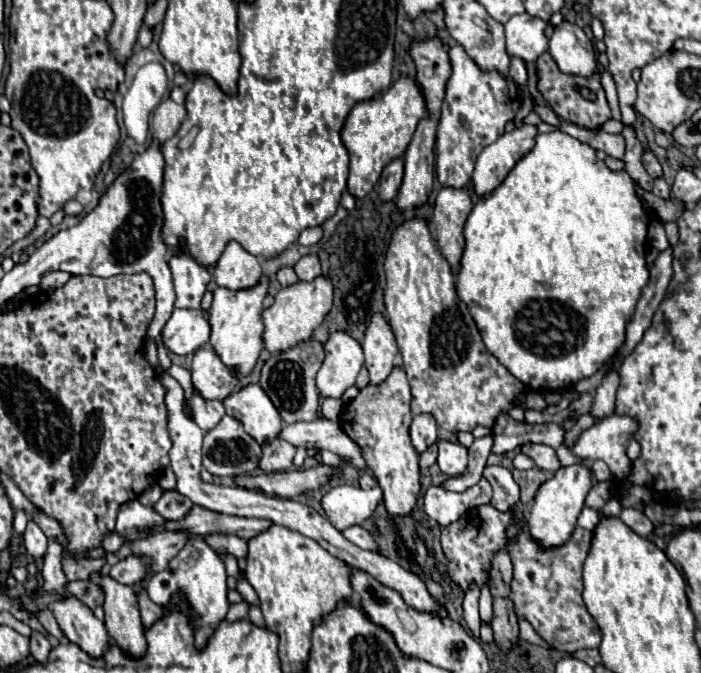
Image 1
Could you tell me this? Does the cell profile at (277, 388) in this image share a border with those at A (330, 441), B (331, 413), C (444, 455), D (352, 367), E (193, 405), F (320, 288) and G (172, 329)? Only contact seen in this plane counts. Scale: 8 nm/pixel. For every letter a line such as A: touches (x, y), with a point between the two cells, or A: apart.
A: touches (300, 420)
B: touches (319, 406)
C: apart
D: touches (319, 369)
E: apart
F: touches (291, 347)
G: apart

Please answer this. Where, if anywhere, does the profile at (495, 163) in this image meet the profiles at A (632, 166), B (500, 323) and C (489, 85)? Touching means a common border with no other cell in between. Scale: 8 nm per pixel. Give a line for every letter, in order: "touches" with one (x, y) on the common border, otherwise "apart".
A: apart
B: touches (512, 167)
C: touches (480, 153)

